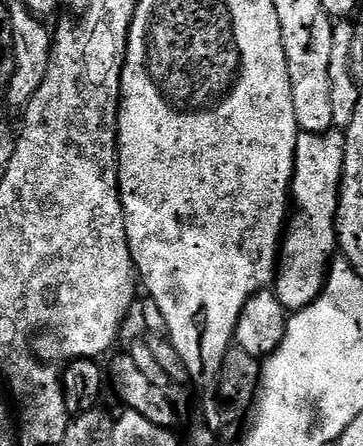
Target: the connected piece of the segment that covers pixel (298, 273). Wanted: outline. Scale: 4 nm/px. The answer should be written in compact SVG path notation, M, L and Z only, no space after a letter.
M341 131L327 133L302 132L297 139L297 154L293 160L293 187L291 190L291 216L283 234L279 254L279 268L275 274L275 292L279 303L287 311L307 307L322 289L330 264L338 252L337 243L337 199L341 195L341 176L345 162L345 134Z

